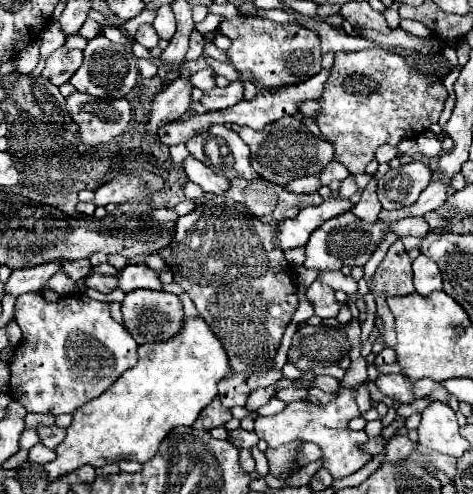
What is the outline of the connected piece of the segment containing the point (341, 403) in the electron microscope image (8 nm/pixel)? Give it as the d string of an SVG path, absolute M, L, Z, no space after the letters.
M341 392L339 398L331 400L329 404L311 404L307 400L303 402L291 402L281 414L275 416L257 416L255 418L255 432L261 440L269 444L269 448L277 448L281 444L289 444L293 440L301 442L315 442L323 450L323 466L333 474L333 478L343 478L359 470L363 464L371 460L369 454L363 454L357 444L367 442L365 432L353 432L349 430L349 420L359 416L359 408L355 404L355 392Z

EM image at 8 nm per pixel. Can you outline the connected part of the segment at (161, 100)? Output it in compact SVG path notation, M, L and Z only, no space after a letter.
M189 76L177 78L175 82L167 84L159 94L155 94L151 102L151 120L147 124L147 134L155 136L155 128L177 120L181 114L185 114L191 106L191 82Z

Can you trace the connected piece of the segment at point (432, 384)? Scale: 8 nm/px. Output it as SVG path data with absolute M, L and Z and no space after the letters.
M421 378L421 380L415 380L413 382L413 394L417 396L417 398L425 398L431 390L435 390L435 388L439 388L439 382L435 382L435 380L429 380L429 378Z

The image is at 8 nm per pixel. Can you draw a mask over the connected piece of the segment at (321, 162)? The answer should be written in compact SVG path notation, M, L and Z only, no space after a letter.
M293 116L271 122L263 130L251 130L243 126L239 128L239 136L251 148L255 172L271 184L285 186L287 182L301 176L317 176L333 160L333 144L313 136L307 126Z

